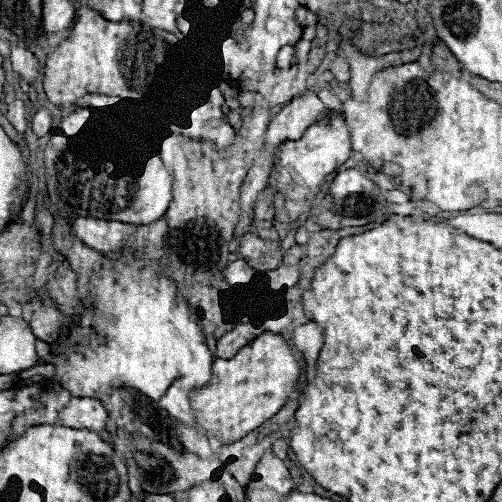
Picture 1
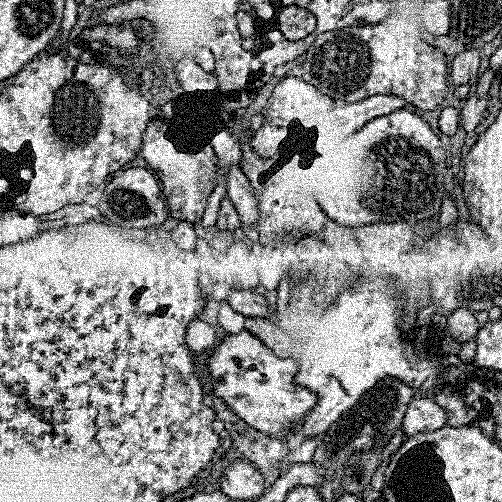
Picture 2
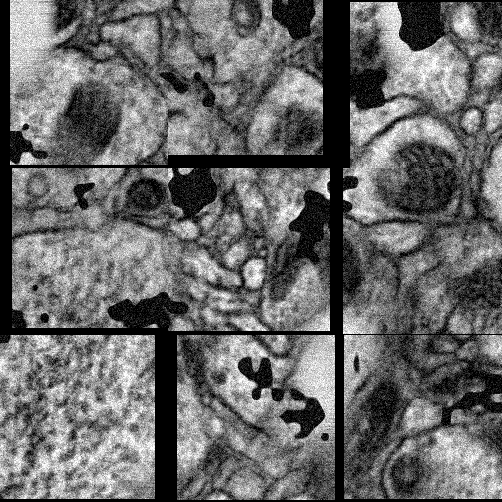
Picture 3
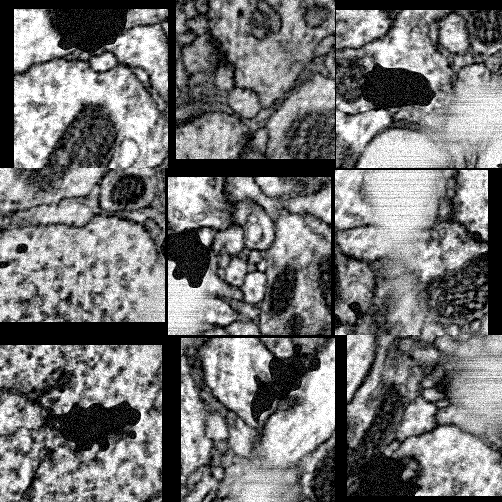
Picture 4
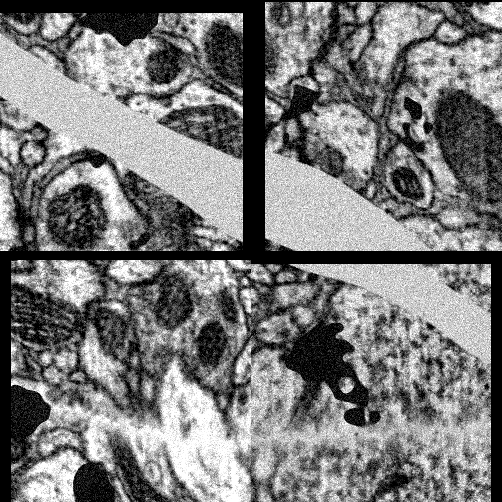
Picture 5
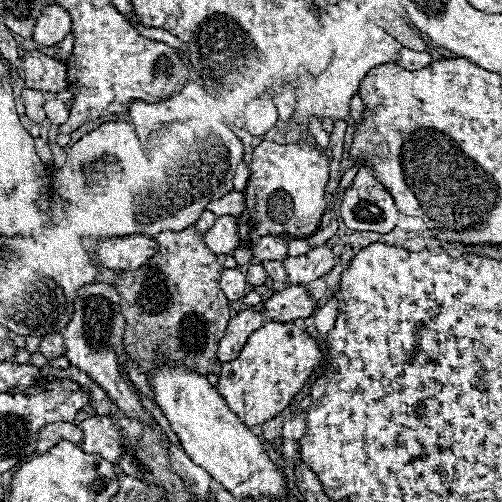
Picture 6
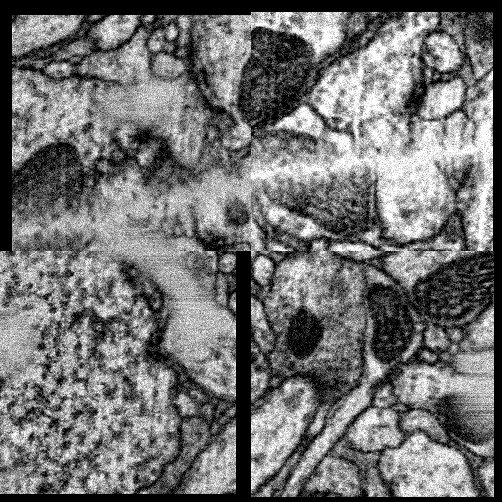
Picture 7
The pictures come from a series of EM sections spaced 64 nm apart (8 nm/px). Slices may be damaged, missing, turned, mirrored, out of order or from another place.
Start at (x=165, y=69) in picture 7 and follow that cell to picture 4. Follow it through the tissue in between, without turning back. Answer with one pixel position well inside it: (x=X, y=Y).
(x=197, y=58)

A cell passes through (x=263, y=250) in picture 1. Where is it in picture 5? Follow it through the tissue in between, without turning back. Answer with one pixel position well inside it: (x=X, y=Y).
(x=251, y=297)

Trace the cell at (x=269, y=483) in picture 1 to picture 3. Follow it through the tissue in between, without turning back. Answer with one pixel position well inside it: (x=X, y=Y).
(x=245, y=487)

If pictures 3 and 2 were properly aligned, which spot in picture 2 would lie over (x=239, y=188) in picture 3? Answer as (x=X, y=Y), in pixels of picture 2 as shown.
(x=234, y=192)

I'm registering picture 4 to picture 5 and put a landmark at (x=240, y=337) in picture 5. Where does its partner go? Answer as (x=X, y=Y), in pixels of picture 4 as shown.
(x=267, y=324)

